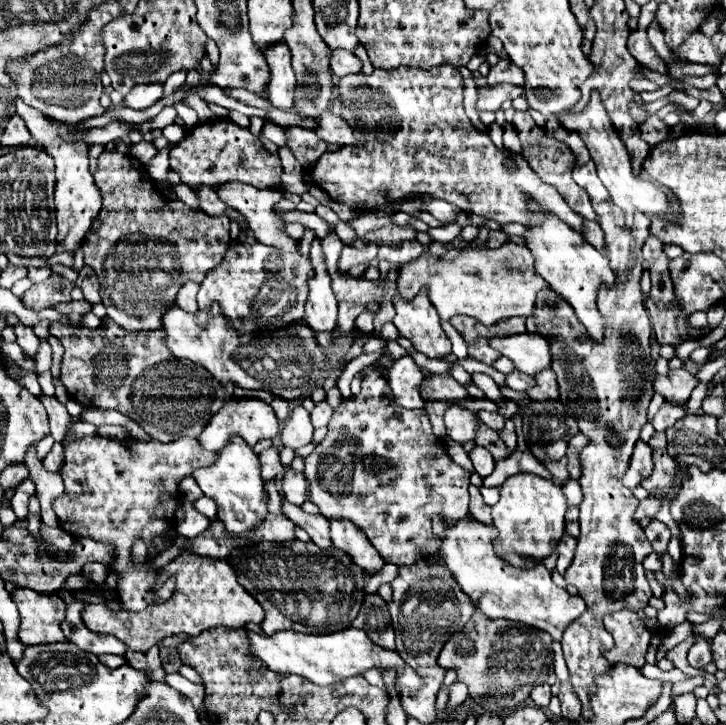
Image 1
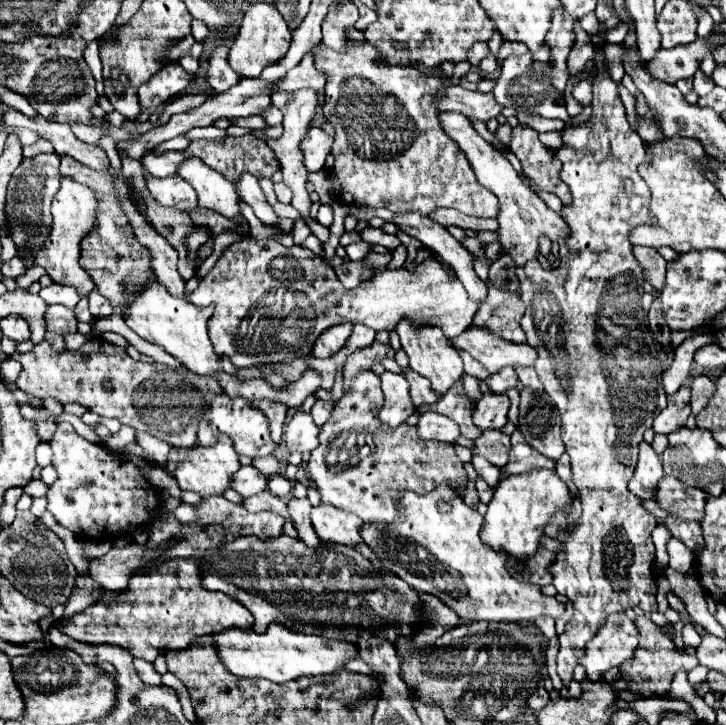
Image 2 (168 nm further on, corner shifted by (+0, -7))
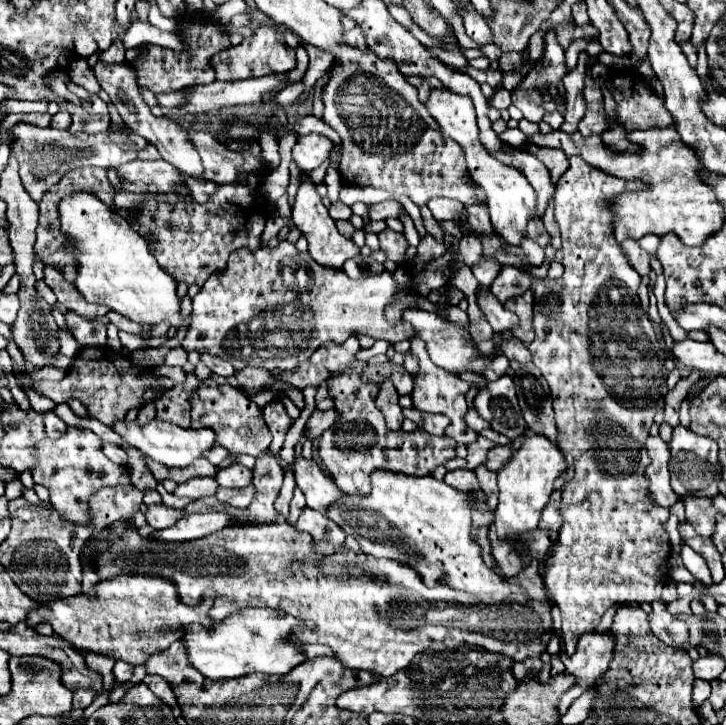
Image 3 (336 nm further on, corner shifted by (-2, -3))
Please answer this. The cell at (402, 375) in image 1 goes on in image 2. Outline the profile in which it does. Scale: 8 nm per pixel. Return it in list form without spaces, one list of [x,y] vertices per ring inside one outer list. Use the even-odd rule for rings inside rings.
[[[385,371],[381,375],[381,383],[383,383],[385,403],[379,409],[379,415],[389,427],[395,429],[403,421],[407,421],[409,415],[415,413],[415,405],[407,395],[407,379],[403,379],[403,375]]]

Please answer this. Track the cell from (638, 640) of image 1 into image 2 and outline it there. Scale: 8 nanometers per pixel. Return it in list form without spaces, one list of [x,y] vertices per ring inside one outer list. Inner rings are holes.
[[[607,619],[597,635],[585,645],[585,655],[579,659],[579,665],[585,667],[589,681],[599,681],[605,671],[619,667],[623,659],[631,659],[635,653],[637,631],[631,619]]]

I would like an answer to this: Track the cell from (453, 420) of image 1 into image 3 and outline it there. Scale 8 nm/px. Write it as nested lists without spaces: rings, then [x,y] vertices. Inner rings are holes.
[[[405,409],[405,417],[409,417],[409,415],[413,415],[413,421],[417,423],[419,429],[433,433],[433,435],[443,435],[443,431],[449,427],[449,419],[445,419],[443,415],[429,415],[429,413],[421,413],[417,409],[413,409],[413,411]]]

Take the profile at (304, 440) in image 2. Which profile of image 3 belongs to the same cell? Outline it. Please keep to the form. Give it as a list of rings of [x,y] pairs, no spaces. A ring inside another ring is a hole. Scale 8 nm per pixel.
[[[315,409],[313,415],[307,419],[307,425],[305,425],[305,437],[309,439],[319,439],[337,419],[337,413],[335,409],[331,411],[319,411]]]

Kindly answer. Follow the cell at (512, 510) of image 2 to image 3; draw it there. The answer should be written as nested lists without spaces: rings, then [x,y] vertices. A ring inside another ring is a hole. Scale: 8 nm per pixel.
[[[529,433],[523,447],[511,457],[511,461],[497,473],[499,505],[495,509],[493,525],[499,537],[511,537],[517,533],[533,531],[539,525],[541,511],[545,509],[549,495],[553,493],[553,481],[565,473],[565,457],[549,439]]]

